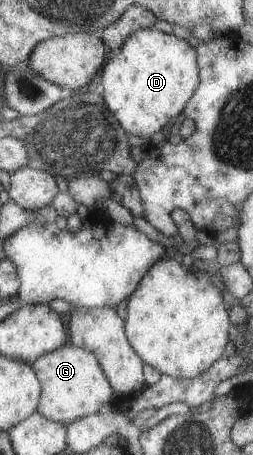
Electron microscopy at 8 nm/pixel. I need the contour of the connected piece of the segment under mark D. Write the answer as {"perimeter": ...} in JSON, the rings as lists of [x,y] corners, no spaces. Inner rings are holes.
{"perimeter":[[[141,28],[134,31],[123,43],[109,53],[98,74],[99,95],[104,110],[112,115],[112,119],[127,135],[150,137],[163,128],[182,112],[186,101],[198,86],[198,69],[194,48],[185,40],[174,35],[166,35],[153,28]]]}

